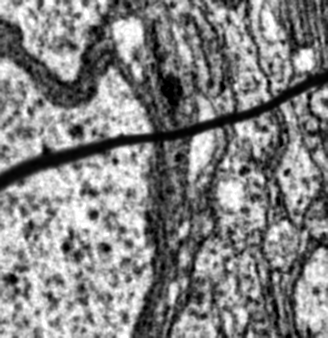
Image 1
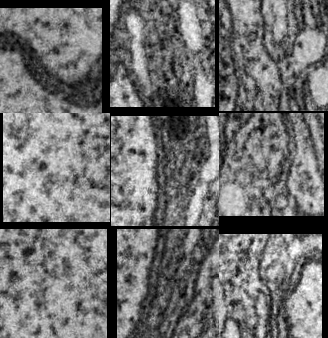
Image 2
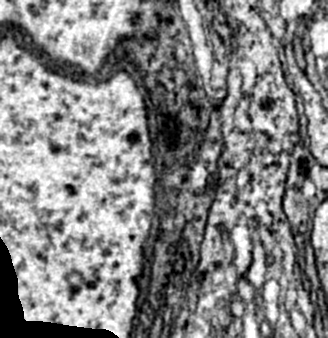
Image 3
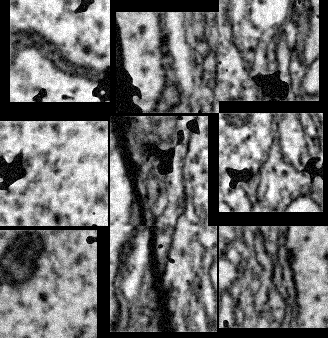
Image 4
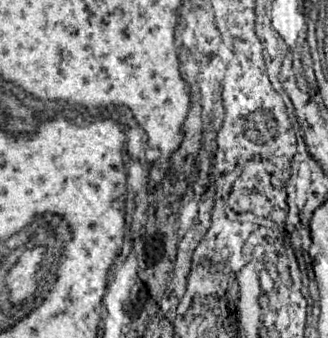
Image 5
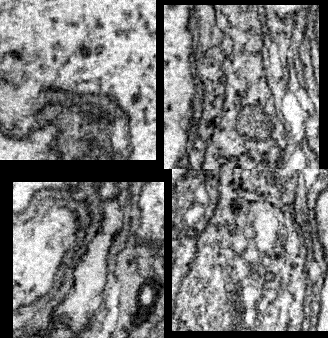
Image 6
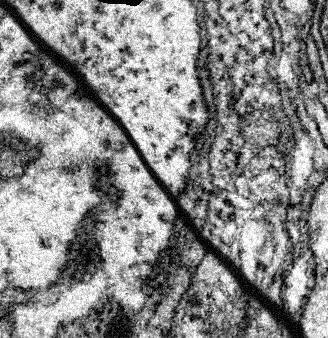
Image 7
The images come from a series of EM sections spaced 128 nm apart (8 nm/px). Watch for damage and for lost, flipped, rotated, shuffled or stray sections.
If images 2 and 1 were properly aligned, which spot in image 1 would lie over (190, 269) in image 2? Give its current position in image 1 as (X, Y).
(183, 253)

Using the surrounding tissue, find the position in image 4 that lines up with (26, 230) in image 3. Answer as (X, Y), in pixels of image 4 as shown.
(14, 242)

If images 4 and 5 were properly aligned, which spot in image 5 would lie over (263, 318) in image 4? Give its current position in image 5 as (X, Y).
(287, 331)

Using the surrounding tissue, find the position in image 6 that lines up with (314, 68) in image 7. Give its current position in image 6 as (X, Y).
(313, 65)

